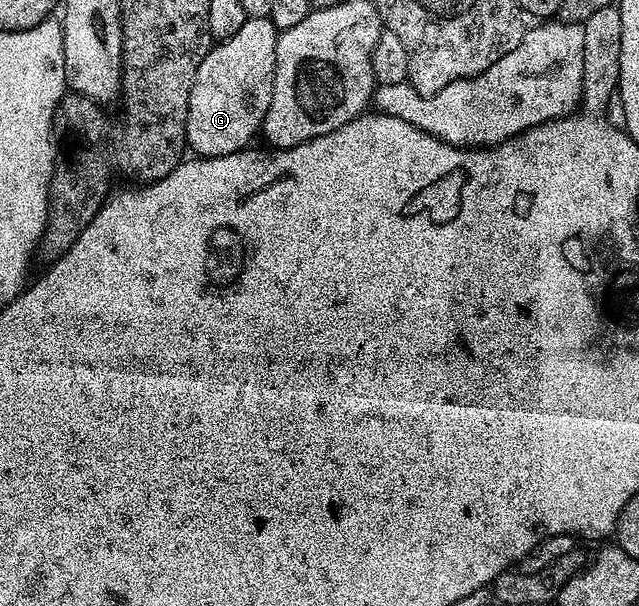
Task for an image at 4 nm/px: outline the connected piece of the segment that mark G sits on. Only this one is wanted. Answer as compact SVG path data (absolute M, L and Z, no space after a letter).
M246 17L243 28L235 32L235 36L220 39L210 45L207 56L203 56L203 64L199 64L199 72L195 72L195 80L191 84L191 96L187 108L187 124L185 140L188 149L194 155L203 158L231 156L231 152L239 152L250 145L253 137L265 125L267 108L271 108L271 88L275 80L275 48L279 31L272 18Z

